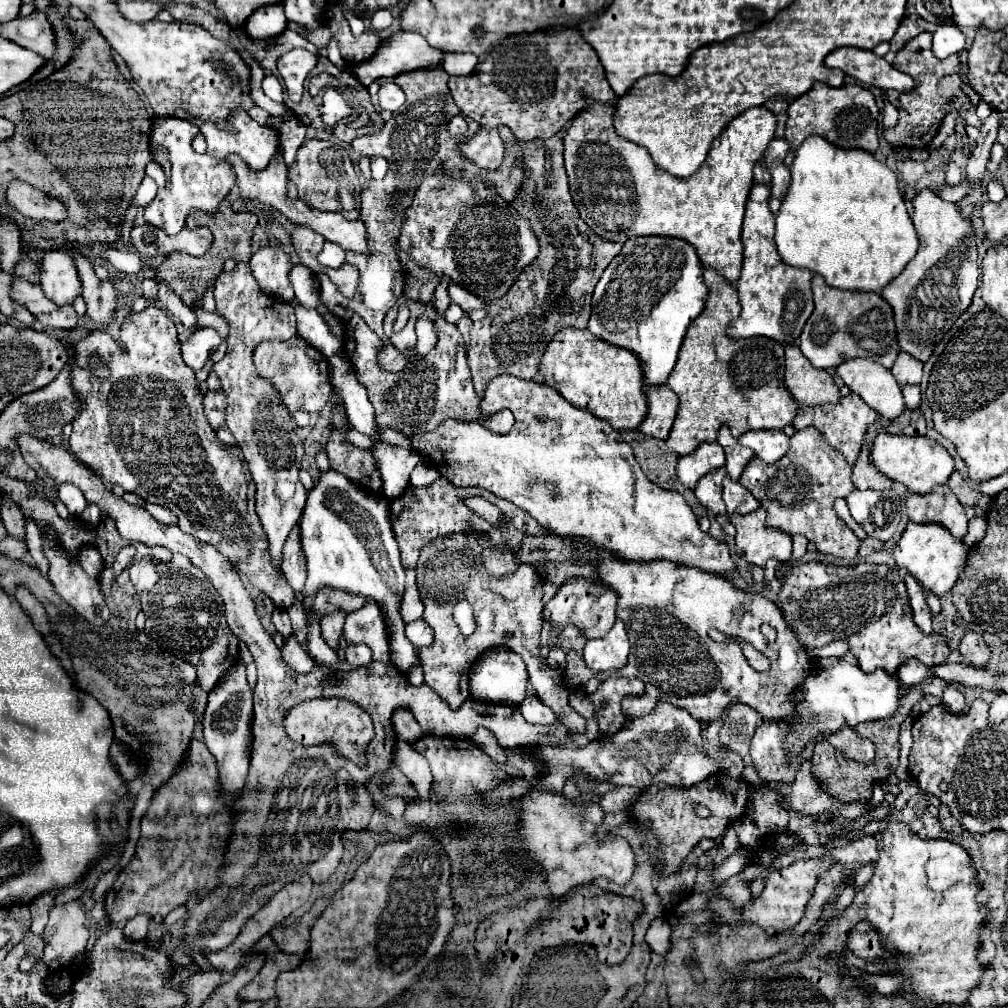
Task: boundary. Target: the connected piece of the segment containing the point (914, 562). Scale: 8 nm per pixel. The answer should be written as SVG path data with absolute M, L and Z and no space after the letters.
M909 522L903 536L899 538L899 542L895 546L893 556L897 560L897 566L901 566L909 574L913 574L925 590L931 590L937 596L941 596L941 594L949 592L955 586L959 574L965 570L969 550L971 548L967 544L963 544L961 538L955 538L941 524L915 524L915 522Z

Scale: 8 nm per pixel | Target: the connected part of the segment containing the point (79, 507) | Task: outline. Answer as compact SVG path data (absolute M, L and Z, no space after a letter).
M69 482L61 484L57 494L59 494L61 502L67 506L67 510L75 512L73 516L77 516L77 512L83 512L83 508L87 506L87 500L85 500L83 492L79 492L79 488L75 484L69 484Z

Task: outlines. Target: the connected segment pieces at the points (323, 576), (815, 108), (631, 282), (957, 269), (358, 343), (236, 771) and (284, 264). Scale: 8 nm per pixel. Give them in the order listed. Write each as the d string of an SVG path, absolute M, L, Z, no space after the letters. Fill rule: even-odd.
M335 470L321 472L317 484L307 492L307 502L297 522L301 550L307 560L303 598L313 596L321 586L331 586L379 602L391 632L391 662L401 672L407 672L409 666L419 664L419 658L415 646L405 638L399 614L405 572L387 514L389 502L383 496L369 494Z
M815 84L809 92L795 98L789 104L789 120L785 128L785 140L791 144L791 150L785 158L785 166L791 168L797 148L807 136L819 134L827 138L831 144L839 148L863 148L867 152L875 152L879 146L877 138L877 116L879 108L875 104L873 94L859 84L845 84L839 88L831 88L827 84Z
M637 236L623 244L621 252L615 256L615 260L611 260L603 276L599 278L593 292L593 312L589 320L589 330L609 344L635 352L645 364L647 384L663 384L667 382L667 376L671 374L677 362L677 354L689 324L701 314L707 298L709 288L703 280L703 264L695 248L687 240L669 236Z
M921 190L915 196L913 206L913 224L919 236L919 250L903 272L881 290L881 296L895 310L901 350L925 362L935 344L971 304L979 280L977 236L973 222L961 216L959 206L941 200L933 190Z
M400 296L384 319L384 332L389 338L389 342L401 352L411 352L415 348L415 322L419 316L437 318L439 340L427 356L421 356L421 354L411 356L407 366L397 374L385 372L377 366L375 342L379 342L379 340L375 338L375 332L369 330L365 320L359 314L355 314L347 322L345 354L351 354L351 364L355 366L357 378L367 378L367 394L369 394L369 400L375 408L377 428L381 428L381 430L393 428L403 434L421 434L421 432L435 430L447 418L461 418L461 420L479 420L481 424L485 424L485 428L489 428L497 434L507 434L513 428L513 414L509 410L499 410L493 416L483 416L481 400L473 388L469 366L467 366L465 342L463 342L459 330L453 324L447 324L445 318L441 314L437 314L431 304L413 302L413 300L407 300L407 297L405 299L405 296ZM401 305L409 308L411 318L401 332L394 332L393 325Z
M235 664L223 680L211 690L205 718L203 718L203 740L209 752L215 756L221 776L221 790L225 794L237 794L247 780L249 768L249 752L251 752L251 724L253 724L253 688L247 682L245 666Z
M269 246L259 248L249 260L249 268L265 294L277 296L285 302L293 300L293 288L287 280L287 268L291 268L291 258L283 250Z

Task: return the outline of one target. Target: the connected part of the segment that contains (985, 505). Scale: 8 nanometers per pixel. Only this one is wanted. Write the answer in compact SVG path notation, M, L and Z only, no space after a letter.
M957 470L949 478L949 486L951 486L951 491L959 498L959 501L964 506L979 506L984 511L988 511L990 503L994 499L981 492L971 490Z

